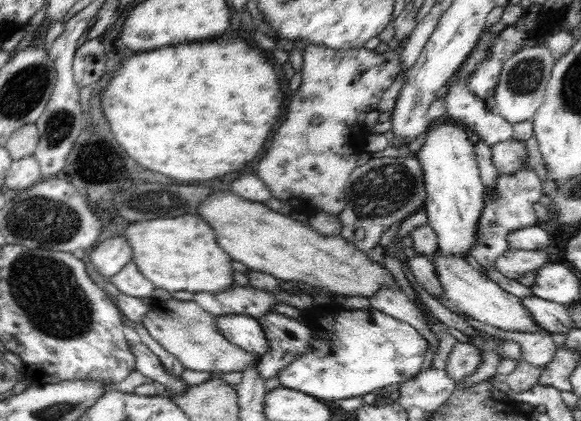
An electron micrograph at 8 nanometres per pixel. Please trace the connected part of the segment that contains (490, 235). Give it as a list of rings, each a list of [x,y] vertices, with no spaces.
[[[520,167],[510,175],[498,173],[494,187],[483,187],[482,211],[470,253],[482,267],[494,268],[496,258],[509,249],[510,233],[538,223],[534,203],[538,203],[542,195],[542,181],[532,167]]]

